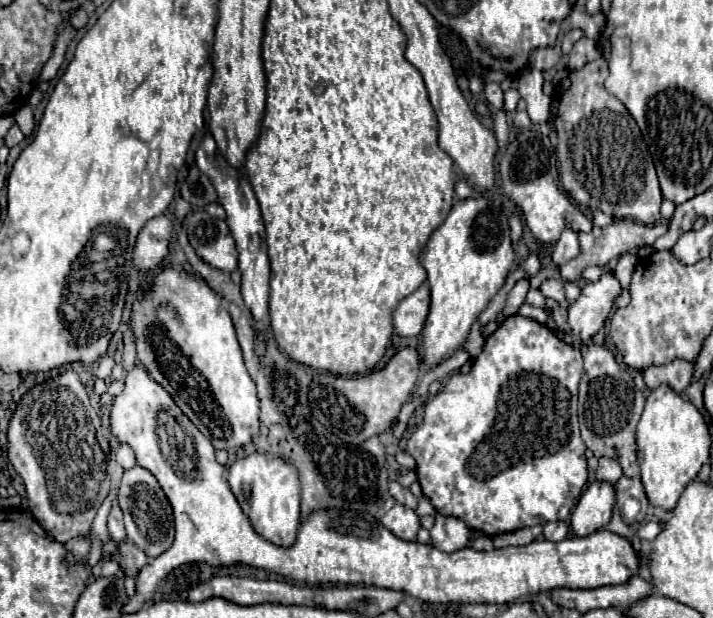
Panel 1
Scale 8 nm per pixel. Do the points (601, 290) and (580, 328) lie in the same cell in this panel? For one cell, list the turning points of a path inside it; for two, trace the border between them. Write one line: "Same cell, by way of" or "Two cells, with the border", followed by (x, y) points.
Same cell, by way of (598, 312)

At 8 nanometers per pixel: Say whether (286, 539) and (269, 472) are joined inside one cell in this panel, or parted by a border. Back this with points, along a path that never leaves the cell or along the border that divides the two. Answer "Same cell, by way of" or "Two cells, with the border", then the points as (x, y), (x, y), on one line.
Same cell, by way of (278, 504)

